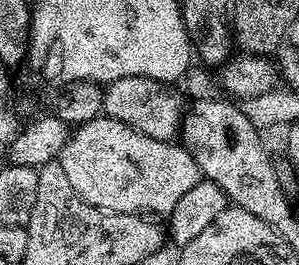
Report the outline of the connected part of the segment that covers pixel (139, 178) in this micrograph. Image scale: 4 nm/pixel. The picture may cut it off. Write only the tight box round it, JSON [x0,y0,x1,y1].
[59,114,200,214]

